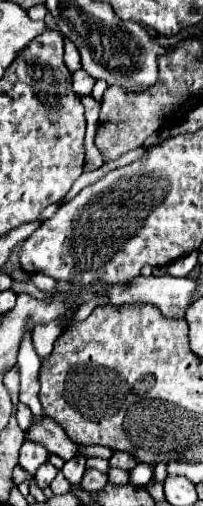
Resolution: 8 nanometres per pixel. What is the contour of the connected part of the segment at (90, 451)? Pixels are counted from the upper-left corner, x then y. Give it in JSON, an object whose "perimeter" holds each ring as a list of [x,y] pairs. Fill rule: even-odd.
{"perimeter":[[[78,444],[78,448],[86,457],[100,457],[102,459],[109,460],[113,455],[113,451],[111,449],[103,446],[84,446]]]}

